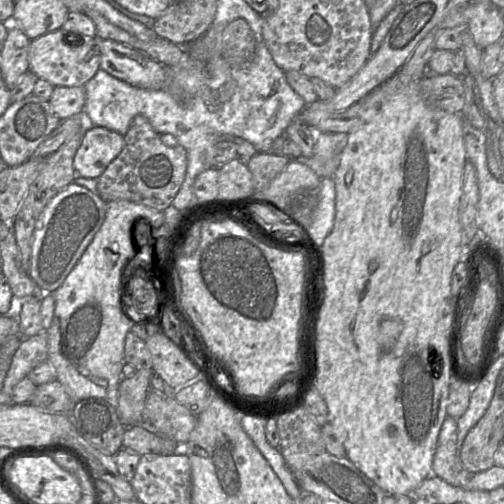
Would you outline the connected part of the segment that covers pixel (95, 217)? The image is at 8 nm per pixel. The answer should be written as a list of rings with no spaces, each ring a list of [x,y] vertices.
[[[73,182],[46,205],[34,230],[29,269],[30,277],[45,293],[53,293],[63,284],[100,229],[106,206],[98,192]]]

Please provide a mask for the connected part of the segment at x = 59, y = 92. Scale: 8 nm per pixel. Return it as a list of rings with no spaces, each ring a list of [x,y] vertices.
[[[56,86],[49,102],[54,114],[61,120],[84,116],[86,103],[84,86]]]

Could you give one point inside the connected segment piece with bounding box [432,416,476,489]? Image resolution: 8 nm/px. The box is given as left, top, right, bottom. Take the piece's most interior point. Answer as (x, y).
(443, 466)

